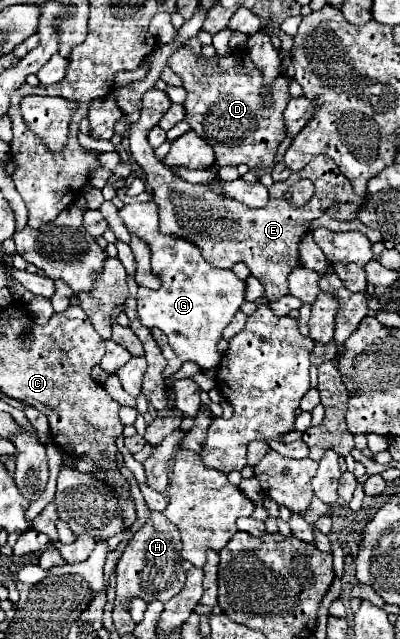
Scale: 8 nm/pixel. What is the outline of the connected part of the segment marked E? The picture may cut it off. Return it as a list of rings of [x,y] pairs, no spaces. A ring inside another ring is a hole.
[[[149,89],[143,99],[139,121],[129,125],[129,153],[133,161],[141,167],[147,191],[153,195],[153,201],[159,209],[159,231],[163,235],[189,239],[193,245],[201,249],[203,259],[213,267],[231,269],[239,261],[245,263],[251,275],[257,277],[265,287],[265,299],[269,303],[289,295],[287,277],[291,275],[293,269],[301,267],[299,241],[307,231],[311,231],[311,223],[317,221],[335,203],[353,203],[355,207],[361,207],[365,203],[365,197],[353,191],[349,179],[339,171],[333,159],[325,155],[319,155],[321,159],[313,159],[305,167],[310,170],[307,179],[315,185],[315,195],[305,207],[299,209],[289,205],[289,201],[285,201],[283,197],[289,187],[289,181],[273,183],[273,187],[269,189],[269,201],[261,209],[249,209],[243,203],[225,199],[205,183],[201,185],[187,183],[181,177],[177,177],[169,167],[165,167],[161,161],[157,161],[153,155],[153,147],[149,147],[147,143],[149,129],[153,129],[161,121],[161,117],[167,113],[169,107],[171,101],[165,91]]]

